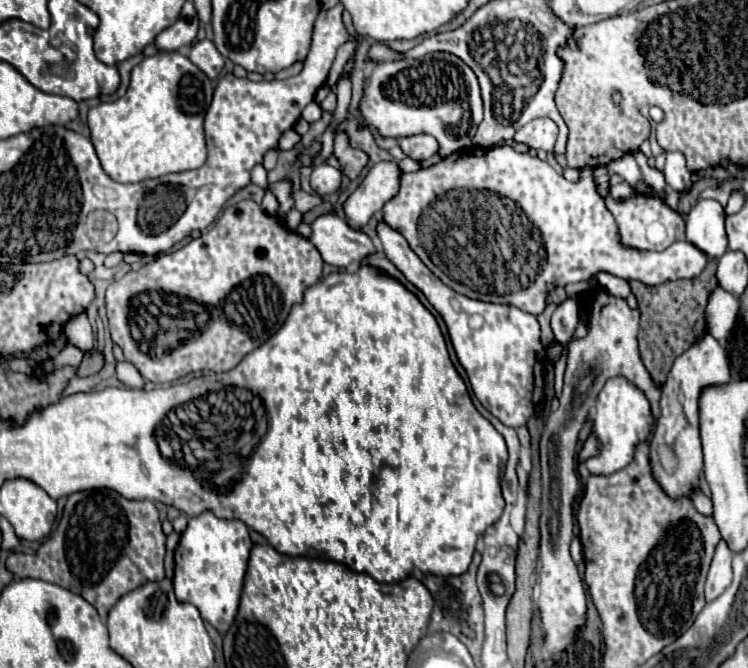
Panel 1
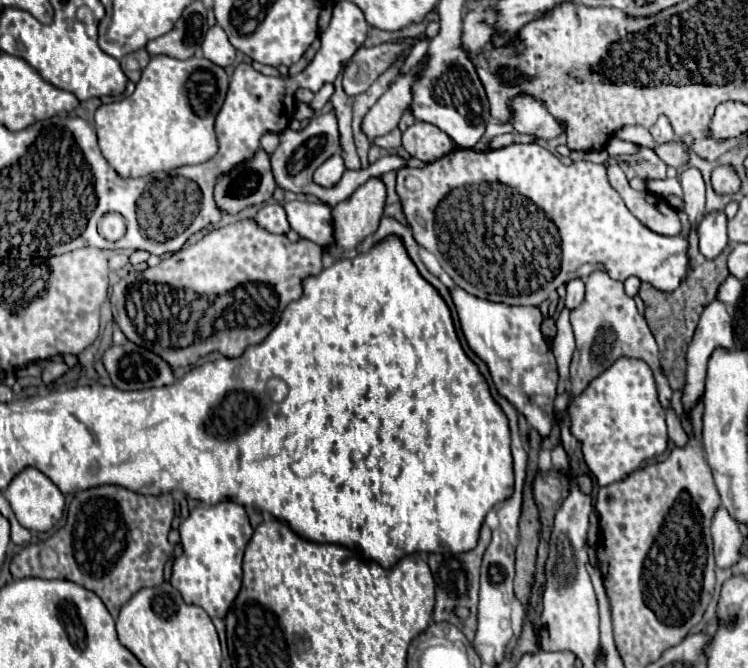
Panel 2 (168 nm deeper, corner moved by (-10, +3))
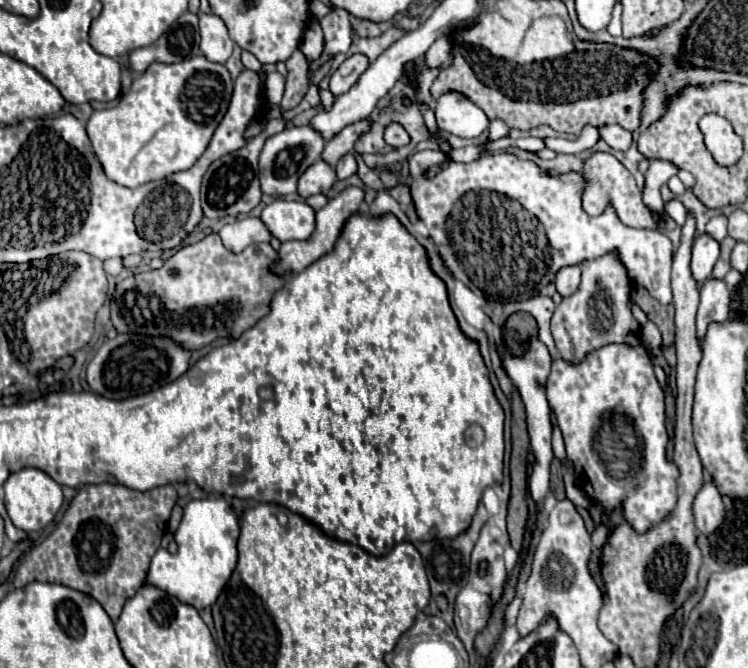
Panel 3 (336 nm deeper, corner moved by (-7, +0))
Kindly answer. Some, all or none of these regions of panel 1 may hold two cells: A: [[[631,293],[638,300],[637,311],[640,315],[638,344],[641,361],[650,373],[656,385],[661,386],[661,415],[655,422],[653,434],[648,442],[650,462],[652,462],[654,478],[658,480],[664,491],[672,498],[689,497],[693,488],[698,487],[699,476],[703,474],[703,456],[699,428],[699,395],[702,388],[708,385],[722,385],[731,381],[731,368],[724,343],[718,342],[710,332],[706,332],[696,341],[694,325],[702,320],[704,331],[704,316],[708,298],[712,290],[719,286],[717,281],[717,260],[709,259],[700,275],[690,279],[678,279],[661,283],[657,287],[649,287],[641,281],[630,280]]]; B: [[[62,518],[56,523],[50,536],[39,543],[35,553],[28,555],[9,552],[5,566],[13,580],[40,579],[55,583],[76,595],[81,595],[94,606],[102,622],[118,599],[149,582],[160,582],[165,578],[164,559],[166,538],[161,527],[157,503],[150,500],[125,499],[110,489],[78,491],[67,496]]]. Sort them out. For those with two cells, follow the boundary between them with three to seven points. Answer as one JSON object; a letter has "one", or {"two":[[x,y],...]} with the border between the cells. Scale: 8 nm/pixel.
{"A":{"two":[[696,341],[673,361],[664,382],[660,385]]},"B":"one"}

